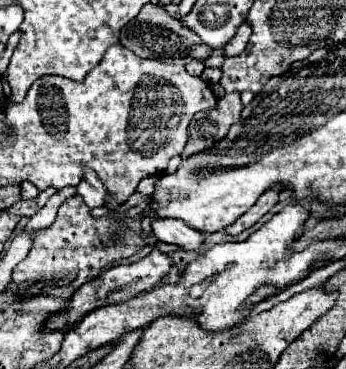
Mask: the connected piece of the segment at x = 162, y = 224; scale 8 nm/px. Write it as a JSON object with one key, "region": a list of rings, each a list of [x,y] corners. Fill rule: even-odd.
{"region":[[[152,220],[152,230],[158,240],[176,244],[186,252],[198,250],[204,244],[204,234],[194,232],[194,228],[182,224],[182,220]]]}

